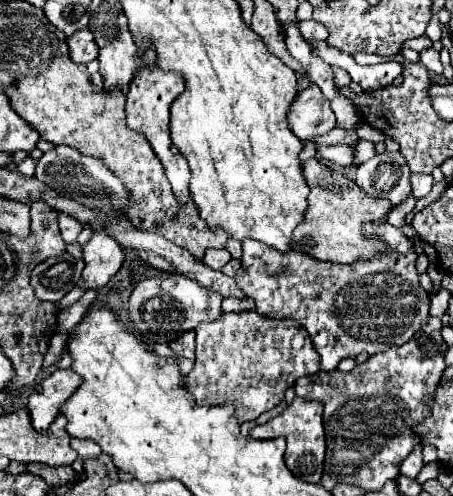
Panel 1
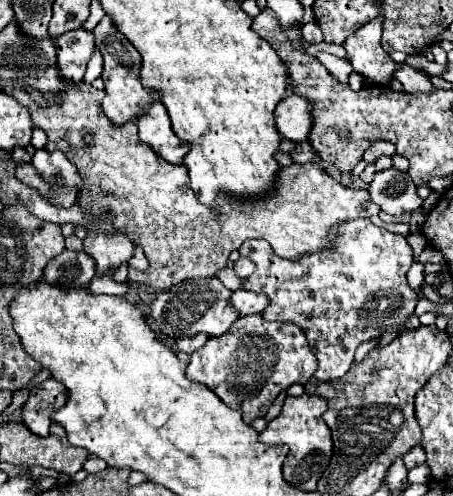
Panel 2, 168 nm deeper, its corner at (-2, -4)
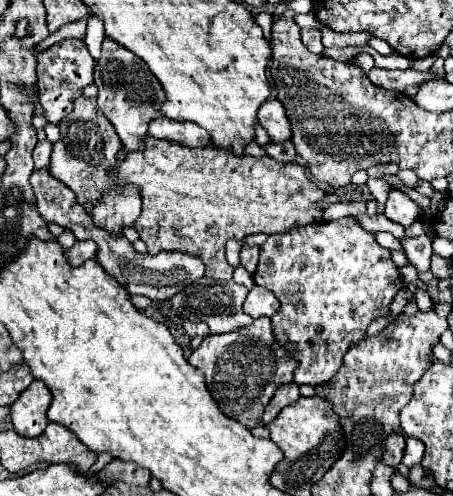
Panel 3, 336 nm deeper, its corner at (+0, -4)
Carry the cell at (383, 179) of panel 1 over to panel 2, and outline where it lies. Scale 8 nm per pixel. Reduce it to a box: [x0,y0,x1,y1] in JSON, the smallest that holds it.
[369,168,423,216]

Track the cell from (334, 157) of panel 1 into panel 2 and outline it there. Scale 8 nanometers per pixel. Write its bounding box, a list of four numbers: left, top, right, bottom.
[291,142,317,164]

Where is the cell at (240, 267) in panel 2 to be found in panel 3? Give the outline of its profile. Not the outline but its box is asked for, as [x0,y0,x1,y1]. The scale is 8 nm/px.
[241,246,259,274]

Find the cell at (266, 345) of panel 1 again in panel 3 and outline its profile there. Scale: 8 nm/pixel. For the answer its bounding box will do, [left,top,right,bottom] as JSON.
[189,316,295,428]

